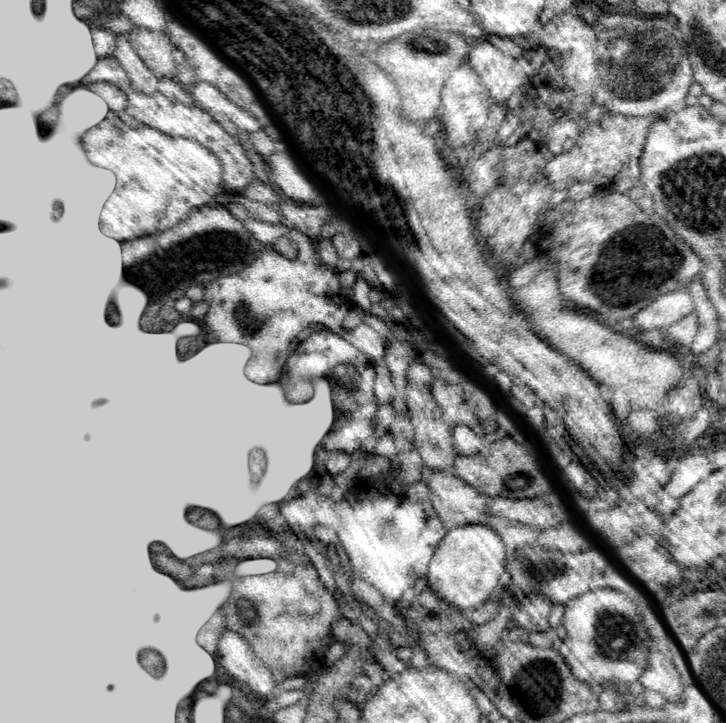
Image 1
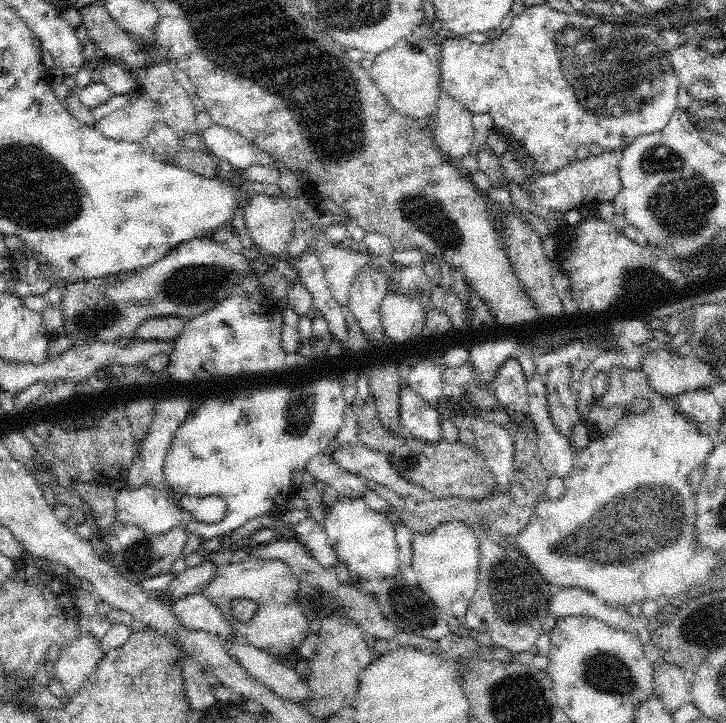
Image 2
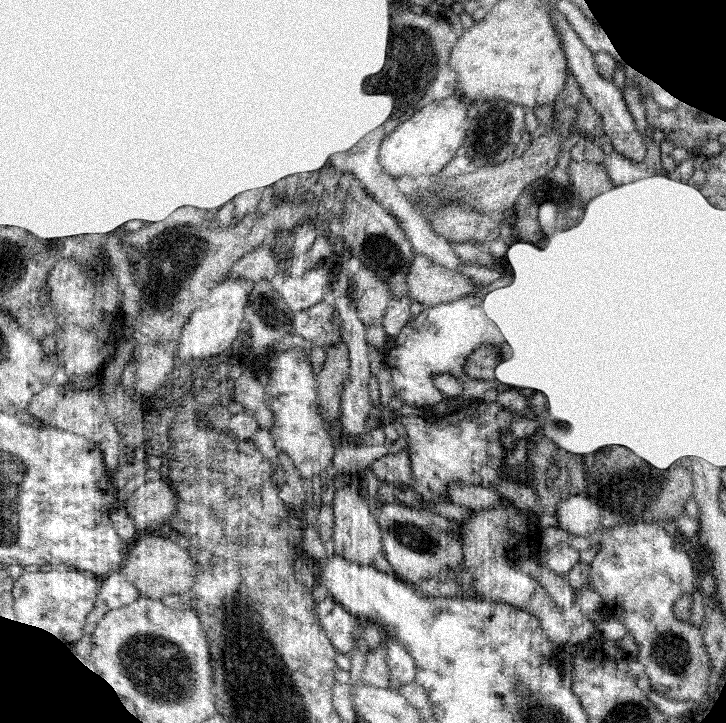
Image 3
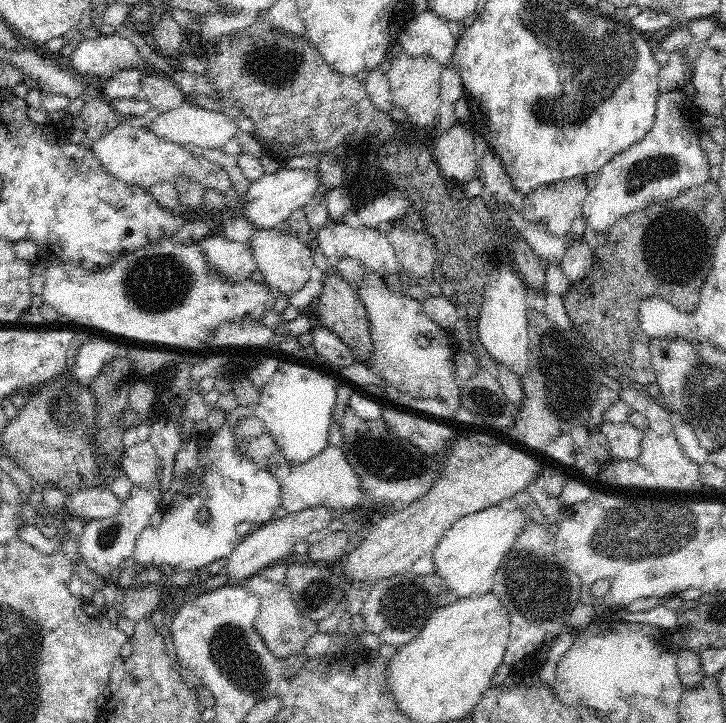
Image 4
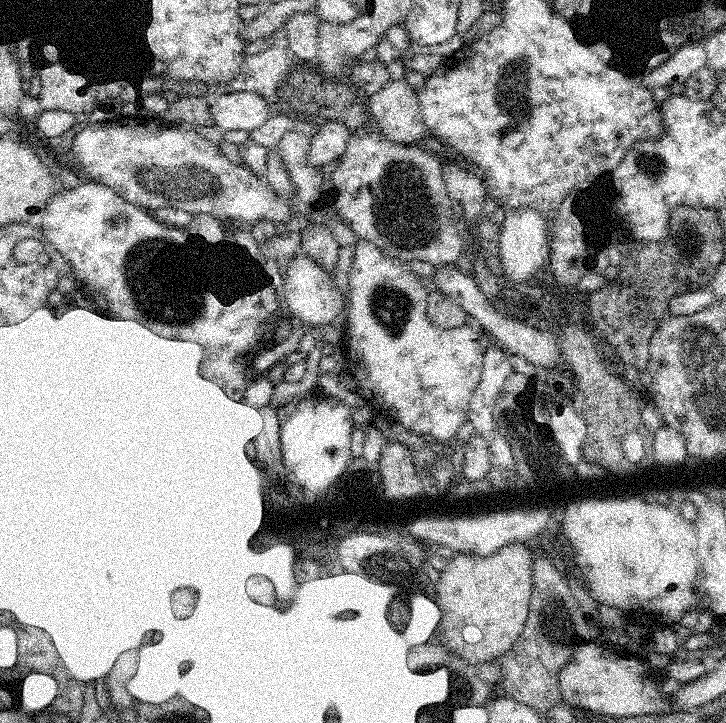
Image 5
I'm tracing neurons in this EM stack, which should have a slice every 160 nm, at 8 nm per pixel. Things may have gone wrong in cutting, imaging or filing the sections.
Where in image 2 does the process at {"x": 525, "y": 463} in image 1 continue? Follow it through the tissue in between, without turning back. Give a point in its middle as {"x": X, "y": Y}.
{"x": 444, "y": 470}

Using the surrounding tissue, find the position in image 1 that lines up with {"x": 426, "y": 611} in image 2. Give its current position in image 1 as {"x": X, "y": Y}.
{"x": 451, "y": 613}

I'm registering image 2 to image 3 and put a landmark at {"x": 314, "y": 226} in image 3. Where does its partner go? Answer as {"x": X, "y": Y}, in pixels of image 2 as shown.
{"x": 475, "y": 434}

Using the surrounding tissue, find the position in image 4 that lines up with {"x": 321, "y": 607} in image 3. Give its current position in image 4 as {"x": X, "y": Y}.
{"x": 267, "y": 169}

